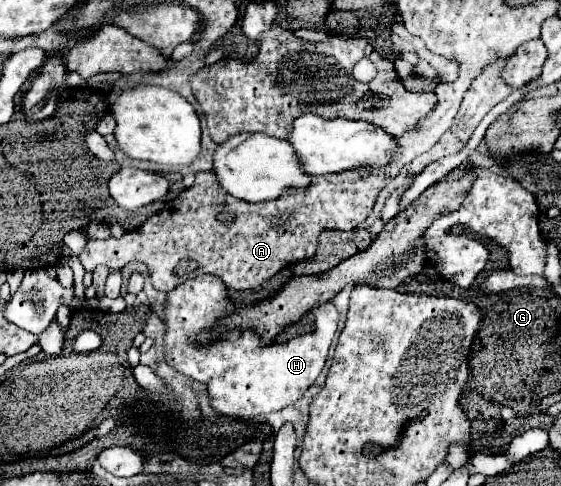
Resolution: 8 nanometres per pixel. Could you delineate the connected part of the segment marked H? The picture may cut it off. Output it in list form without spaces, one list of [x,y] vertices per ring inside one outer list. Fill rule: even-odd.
[[[200,275],[166,293],[168,331],[164,345],[168,353],[168,365],[200,383],[206,383],[212,407],[224,415],[248,419],[296,403],[318,379],[326,363],[326,355],[338,327],[336,307],[332,303],[314,307],[314,331],[290,339],[284,345],[276,343],[276,347],[260,347],[260,339],[256,339],[256,335],[250,331],[236,331],[236,335],[228,335],[228,339],[222,339],[220,343],[196,347],[194,335],[208,327],[216,327],[216,319],[220,319],[224,311],[232,311],[232,307],[234,303],[226,297],[224,283],[214,275]]]

